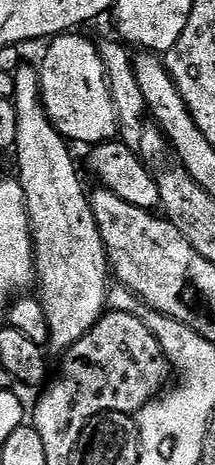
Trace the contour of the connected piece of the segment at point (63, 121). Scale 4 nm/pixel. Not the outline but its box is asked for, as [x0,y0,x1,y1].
[39,32,119,143]

